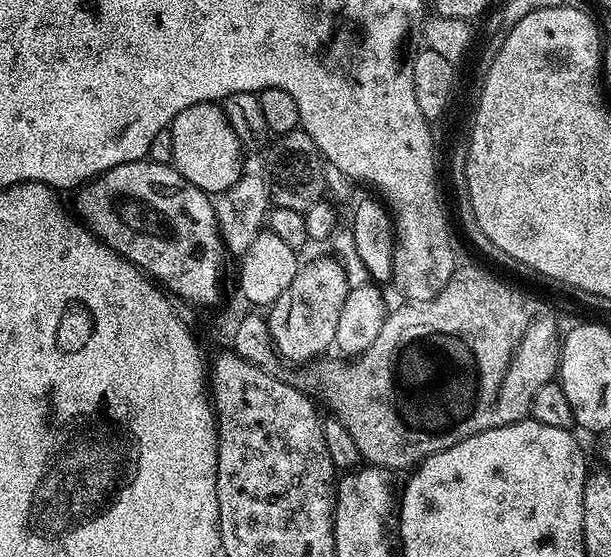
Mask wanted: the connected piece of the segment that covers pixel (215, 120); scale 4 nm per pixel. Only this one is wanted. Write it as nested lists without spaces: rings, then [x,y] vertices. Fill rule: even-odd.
[[[220,102],[200,103],[183,109],[183,113],[173,118],[167,130],[171,133],[171,165],[183,178],[191,181],[193,187],[216,197],[222,191],[231,190],[241,180],[243,148]]]

